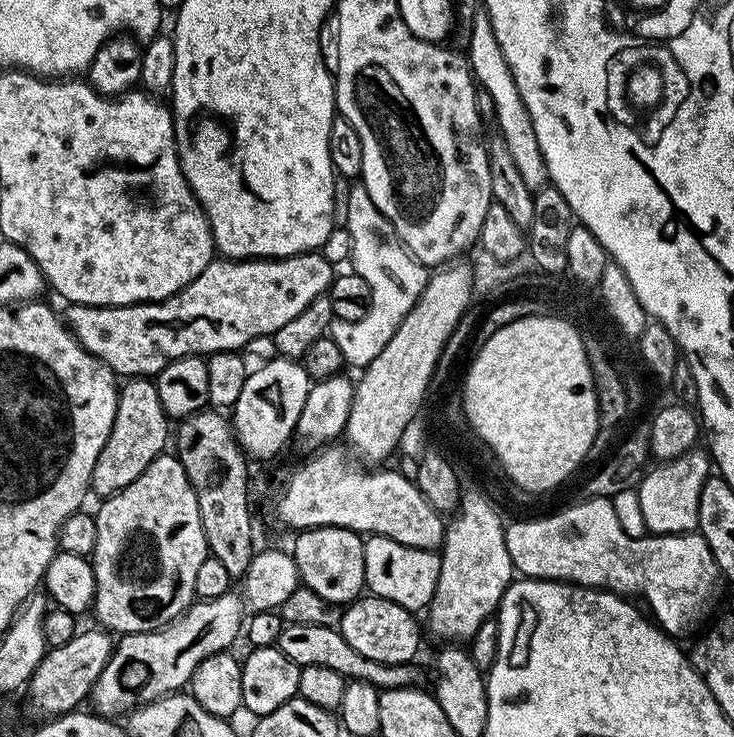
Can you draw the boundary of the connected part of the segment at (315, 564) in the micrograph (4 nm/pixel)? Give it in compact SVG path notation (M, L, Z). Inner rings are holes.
M338 526L305 528L299 533L290 555L298 566L303 587L314 590L333 606L347 606L365 591L364 541L358 532ZM340 604L340 605L339 605Z

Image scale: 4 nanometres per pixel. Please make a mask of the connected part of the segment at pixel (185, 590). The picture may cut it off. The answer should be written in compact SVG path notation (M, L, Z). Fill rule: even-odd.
M162 454L158 458L154 458L154 462L150 462L150 466L146 466L146 470L142 470L142 474L138 474L138 478L134 478L134 482L130 482L130 486L118 490L101 504L104 505L98 510L95 509L94 512L98 526L98 542L94 542L94 550L90 557L94 570L94 582L96 583L95 623L113 634L161 631L167 624L171 624L172 621L178 619L194 602L196 596L194 578L198 574L198 566L202 566L202 562L210 554L206 534L202 530L202 518L198 514L198 498L190 486L190 478L186 478L186 470L182 466L180 457L175 454Z

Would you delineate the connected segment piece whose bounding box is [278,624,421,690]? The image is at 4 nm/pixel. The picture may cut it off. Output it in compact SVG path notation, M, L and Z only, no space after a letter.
M285 624L284 629L280 632L278 647L282 654L286 654L286 658L299 664L301 668L326 666L330 670L338 670L338 674L342 674L351 681L365 680L367 684L372 684L378 690L411 688L421 683L420 672L415 668L417 666L415 663L383 664L382 662L374 662L370 658L358 654L358 650L354 650L354 646L350 646L350 642L346 642L346 638L341 632L326 624L322 626Z

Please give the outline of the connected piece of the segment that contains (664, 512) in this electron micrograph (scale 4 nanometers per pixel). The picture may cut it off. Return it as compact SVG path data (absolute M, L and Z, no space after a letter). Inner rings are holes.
M700 451L687 452L673 460L657 463L654 470L652 468L645 471L636 493L638 503L642 506L642 515L646 517L649 533L657 536L677 536L683 532L694 532L699 529L698 502L702 498L704 483L710 475L709 453Z

